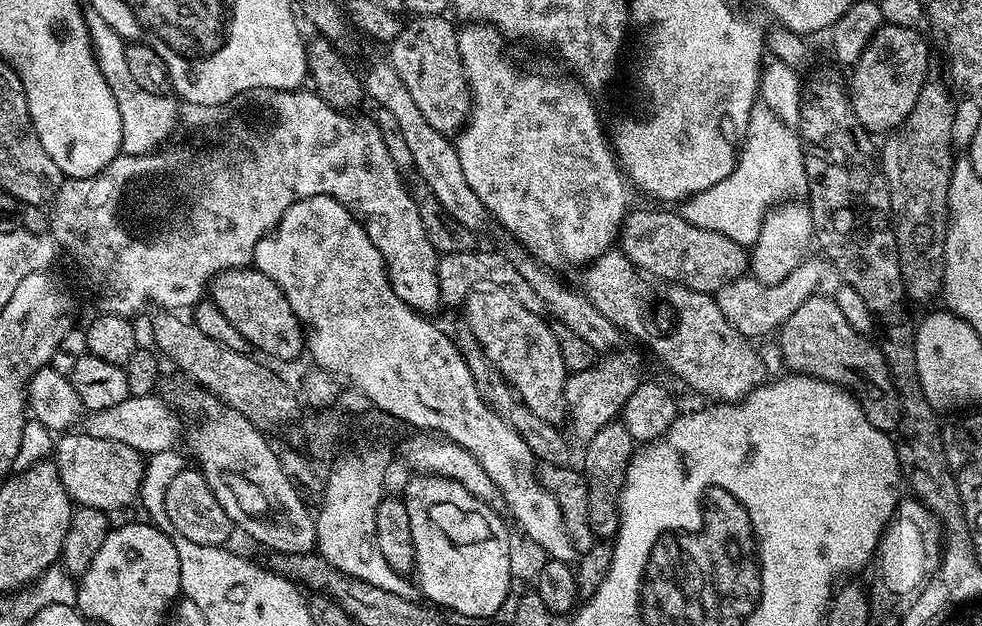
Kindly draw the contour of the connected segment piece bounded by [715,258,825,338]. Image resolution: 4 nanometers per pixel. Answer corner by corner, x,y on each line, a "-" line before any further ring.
805,258
801,264
794,266
794,270
790,270
790,274
786,274
786,278
782,278
782,282
763,284
751,274
731,280
715,293
718,310
722,310
730,326
734,326
741,336
757,338
756,336
768,336
771,332
773,335
786,322
786,318
790,318
790,314
794,314
794,310
802,306
802,302
817,295
819,288
816,287
824,280
825,261
820,260

